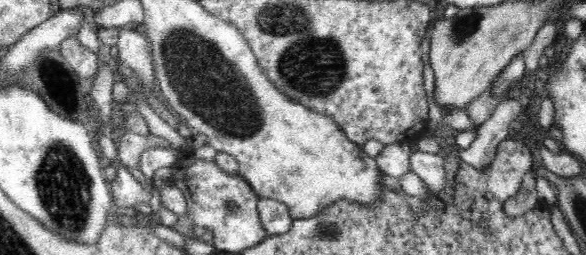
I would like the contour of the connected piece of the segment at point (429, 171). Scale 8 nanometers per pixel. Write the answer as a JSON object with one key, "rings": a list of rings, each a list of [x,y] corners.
{"rings":[[[421,150],[410,155],[411,172],[426,183],[428,188],[439,191],[447,180],[445,176],[445,160],[439,154]]]}

